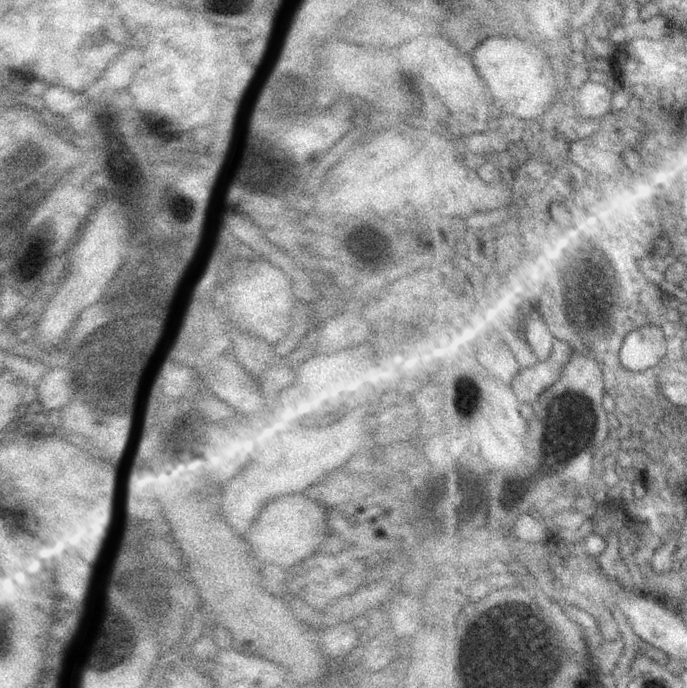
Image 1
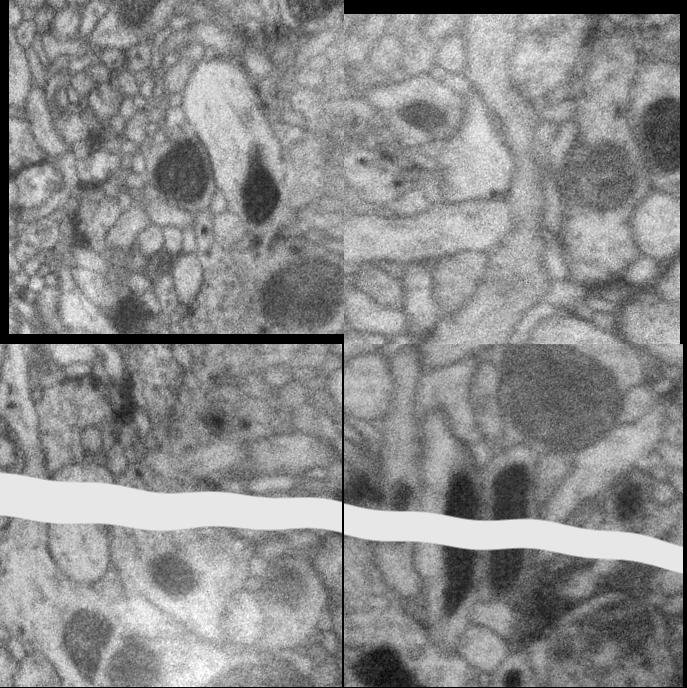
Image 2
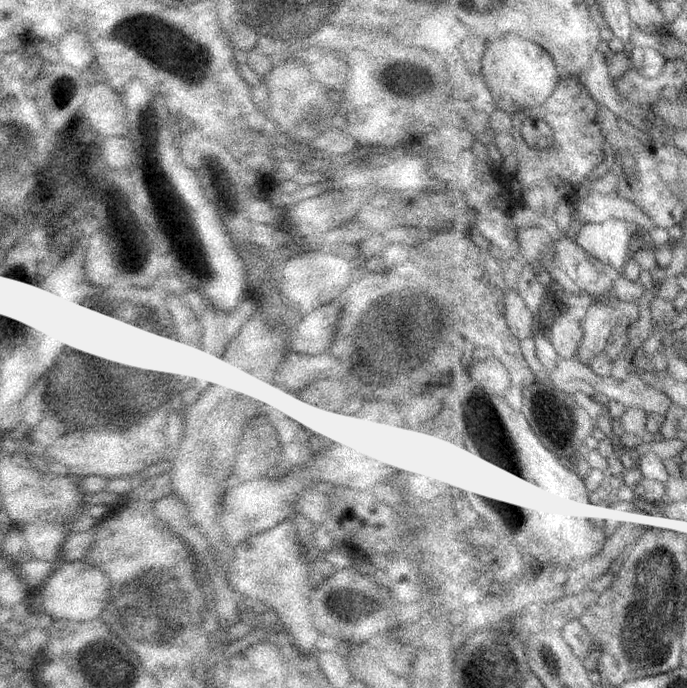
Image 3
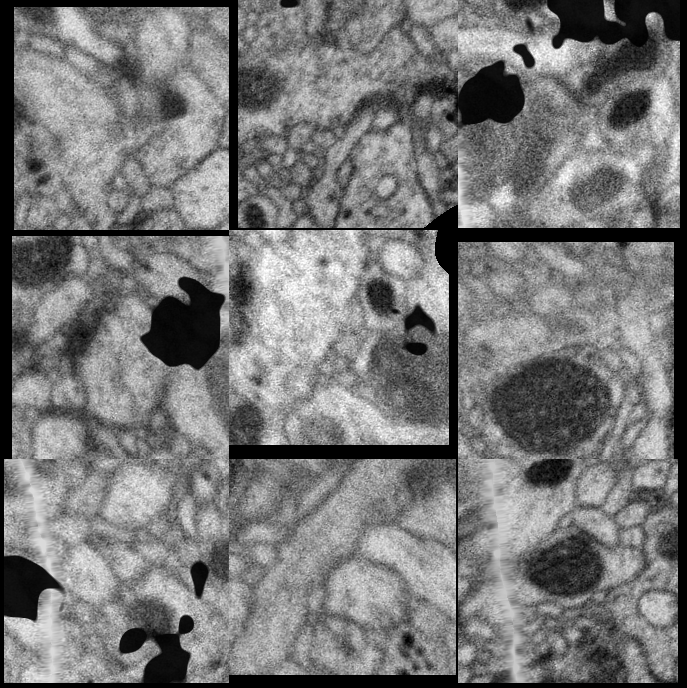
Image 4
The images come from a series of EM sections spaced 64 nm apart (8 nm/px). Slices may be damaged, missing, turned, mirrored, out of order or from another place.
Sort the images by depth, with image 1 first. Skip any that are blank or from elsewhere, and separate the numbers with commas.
1, 4, 2, 3

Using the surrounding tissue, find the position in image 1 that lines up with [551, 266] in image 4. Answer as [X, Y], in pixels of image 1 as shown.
[375, 608]

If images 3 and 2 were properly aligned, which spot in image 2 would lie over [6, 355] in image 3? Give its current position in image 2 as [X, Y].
[645, 457]

